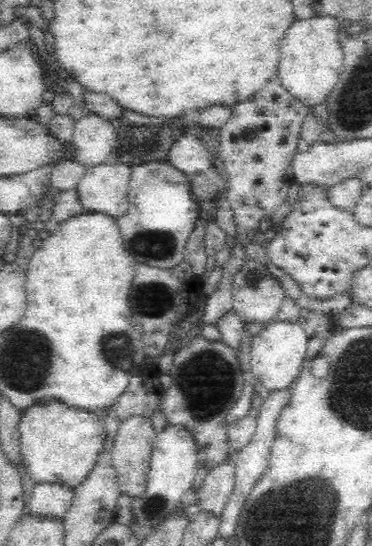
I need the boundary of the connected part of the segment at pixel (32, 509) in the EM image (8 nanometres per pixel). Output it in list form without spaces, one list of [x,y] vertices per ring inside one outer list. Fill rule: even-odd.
[[[35,482],[25,513],[62,523],[72,505],[72,499],[73,490],[66,485]]]

